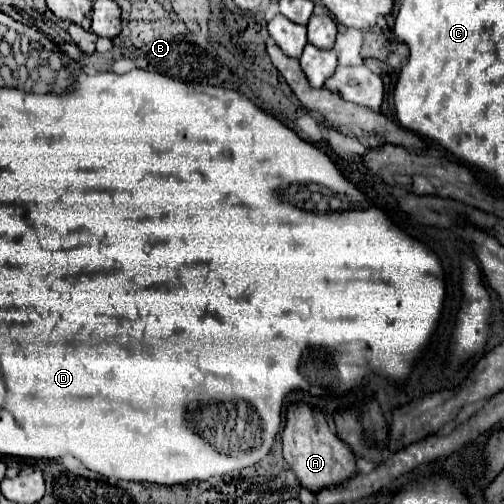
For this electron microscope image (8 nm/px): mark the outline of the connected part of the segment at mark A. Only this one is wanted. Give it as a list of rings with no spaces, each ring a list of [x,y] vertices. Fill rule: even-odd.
[[[294,405],[288,411],[286,427],[282,433],[284,445],[284,461],[298,477],[300,485],[310,493],[318,493],[322,489],[338,487],[350,481],[356,475],[356,457],[330,429],[326,417],[318,409],[310,409],[308,405]]]

